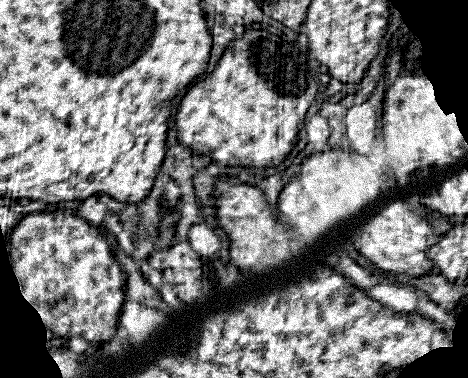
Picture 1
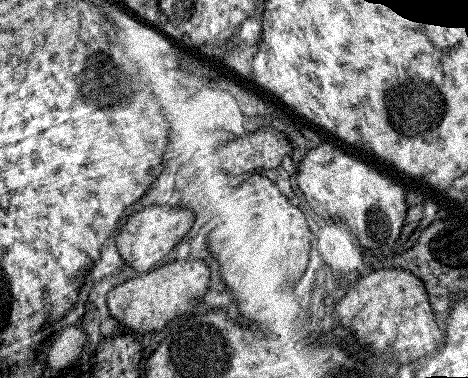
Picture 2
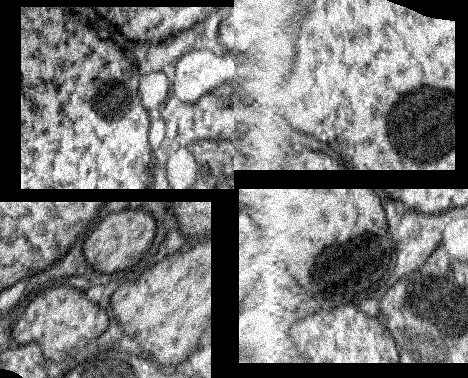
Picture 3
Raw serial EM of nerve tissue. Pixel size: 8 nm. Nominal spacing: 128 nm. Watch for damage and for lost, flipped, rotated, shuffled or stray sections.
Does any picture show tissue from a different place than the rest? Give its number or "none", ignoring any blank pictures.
none

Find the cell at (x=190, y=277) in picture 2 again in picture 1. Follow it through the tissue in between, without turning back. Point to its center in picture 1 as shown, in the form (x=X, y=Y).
(x=389, y=234)

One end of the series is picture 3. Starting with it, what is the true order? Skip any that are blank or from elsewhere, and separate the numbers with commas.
3, 1, 2

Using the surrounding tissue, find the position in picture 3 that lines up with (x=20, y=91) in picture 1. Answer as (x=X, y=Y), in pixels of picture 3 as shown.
(x=412, y=33)

